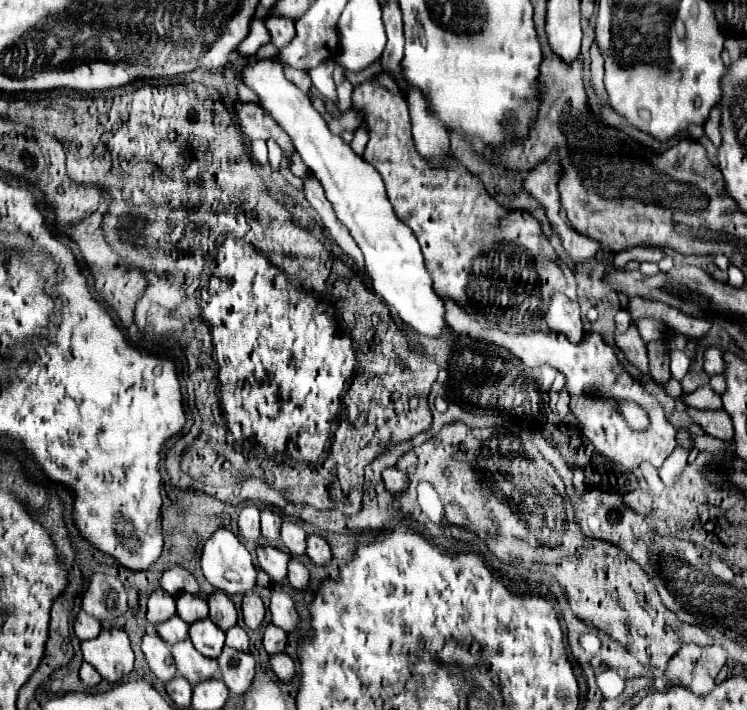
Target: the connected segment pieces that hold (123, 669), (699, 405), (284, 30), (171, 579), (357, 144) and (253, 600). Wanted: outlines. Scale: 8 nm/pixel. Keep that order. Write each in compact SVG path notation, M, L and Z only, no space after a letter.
M101 629L95 639L81 643L83 659L97 669L97 673L111 683L129 675L133 669L133 649L123 629Z
M705 385L705 387L697 389L695 393L687 395L685 401L687 401L691 407L695 407L695 409L711 409L711 411L719 411L719 409L723 407L721 397L719 397L717 393L713 393L709 385Z
M271 15L265 21L271 37L273 37L273 45L277 49L283 49L287 43L291 43L291 39L295 37L295 21L291 17L283 17L283 15Z
M171 567L171 569L163 571L161 589L165 589L173 597L177 597L185 591L187 593L199 593L199 585L197 585L195 577L183 567Z
M362 124L355 132L354 132L354 138L350 143L350 147L353 149L353 151L358 154L362 155L366 144L369 140L368 131L367 131L367 125Z
M249 591L249 593L243 595L241 611L243 611L243 621L249 629L261 627L263 617L265 617L265 607L263 607L263 601L257 595L257 591Z

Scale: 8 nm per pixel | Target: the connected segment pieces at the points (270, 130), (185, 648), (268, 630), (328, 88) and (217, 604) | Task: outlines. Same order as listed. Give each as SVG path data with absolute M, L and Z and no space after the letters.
M237 103L235 105L235 121L241 129L241 133L249 139L275 139L279 143L279 147L283 149L283 155L287 157L287 161L293 155L293 143L291 137L283 131L283 127L279 127L271 115L267 115L267 111L263 111L263 107L255 105L255 103Z
M183 639L183 643L175 643L171 647L171 653L177 665L177 673L183 675L191 685L197 685L201 681L207 681L219 675L217 661L195 651L189 639Z
M269 623L263 631L263 647L269 655L273 653L283 653L287 645L287 633L279 627L275 627L273 623Z
M328 59L321 63L319 67L307 71L307 75L311 77L311 83L319 91L319 95L323 99L333 101L333 103L337 103L337 91L335 91L335 82L332 78L336 65L337 63L333 59Z
M213 591L207 599L209 603L209 619L221 627L223 631L227 631L229 627L233 627L237 623L237 609L233 605L233 601L221 593L221 591Z

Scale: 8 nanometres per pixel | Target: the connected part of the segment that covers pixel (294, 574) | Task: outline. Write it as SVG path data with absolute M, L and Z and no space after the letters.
M289 559L289 563L287 563L287 579L293 585L293 589L303 591L309 585L309 571L301 561Z

